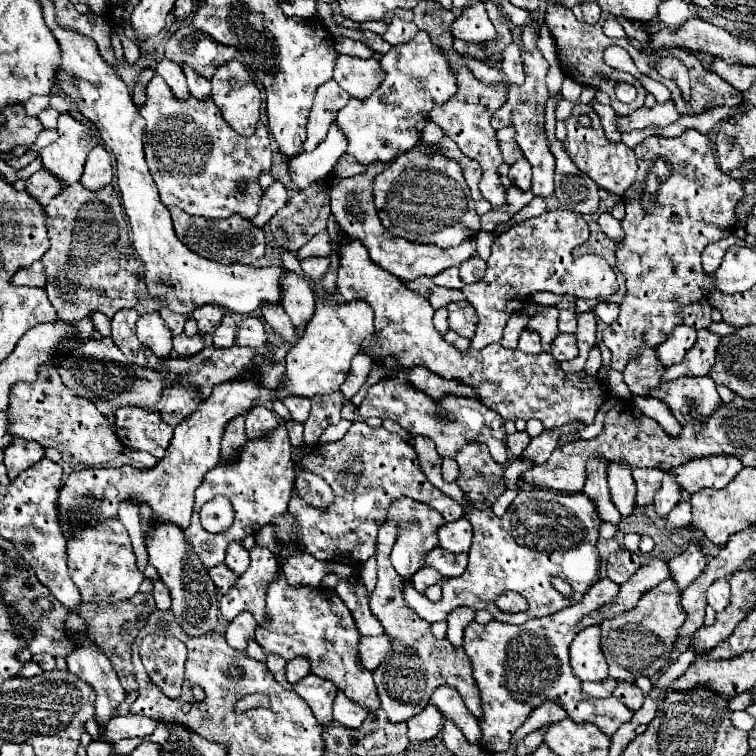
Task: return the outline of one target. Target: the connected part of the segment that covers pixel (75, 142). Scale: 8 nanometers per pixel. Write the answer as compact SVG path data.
M60 114L60 120L58 120L58 134L60 138L52 144L52 146L46 146L40 150L40 156L42 156L42 164L44 168L56 176L62 184L62 188L68 188L72 186L74 182L80 180L82 176L82 170L84 170L84 162L88 158L88 152L98 144L98 138L96 138L96 130L82 124L82 122L76 122L70 114Z

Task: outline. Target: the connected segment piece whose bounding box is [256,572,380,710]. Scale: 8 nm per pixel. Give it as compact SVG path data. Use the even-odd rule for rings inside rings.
M280 572L266 590L266 616L270 620L260 624L256 630L256 642L262 646L264 654L276 654L286 662L298 656L308 658L310 674L334 682L350 700L370 710L380 708L372 672L358 666L356 652L360 634L354 630L354 620L336 592L312 586L292 586Z

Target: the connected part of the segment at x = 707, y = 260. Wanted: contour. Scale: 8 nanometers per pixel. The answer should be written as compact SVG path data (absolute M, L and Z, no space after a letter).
M730 234L718 242L712 242L704 248L702 252L702 268L708 276L714 276L716 274L716 266L720 266L722 258L724 258L724 252L728 246L734 246L734 244L742 244L744 240L740 240L736 234Z

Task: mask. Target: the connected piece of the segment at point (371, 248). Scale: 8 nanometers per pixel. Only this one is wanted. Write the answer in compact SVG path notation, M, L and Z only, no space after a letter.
M376 162L370 164L370 174L362 174L362 178L348 178L346 182L342 182L342 186L334 186L334 190L330 190L330 206L332 206L332 218L338 222L342 238L348 240L360 240L368 254L370 260L378 266L382 266L382 270L394 274L396 278L400 278L402 282L410 282L416 280L418 276L436 276L438 272L450 268L450 266L460 266L464 260L472 258L476 254L476 242L474 238L462 242L456 248L438 248L438 246L422 246L422 244L414 244L408 242L404 238L398 238L394 234L390 234L382 224L380 218L374 210L374 200L372 200L372 180L376 178L378 172L384 170L384 164Z

